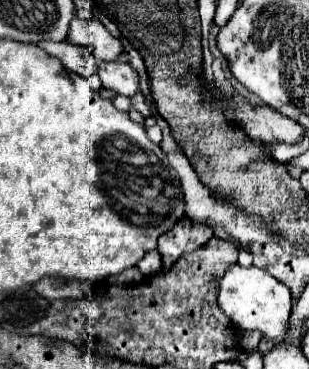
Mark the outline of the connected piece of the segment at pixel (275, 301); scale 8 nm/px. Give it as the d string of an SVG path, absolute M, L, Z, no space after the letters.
M238 263L230 265L216 283L218 287L218 307L230 317L236 329L260 329L264 337L280 343L288 331L290 319L290 289L260 267L242 267Z

